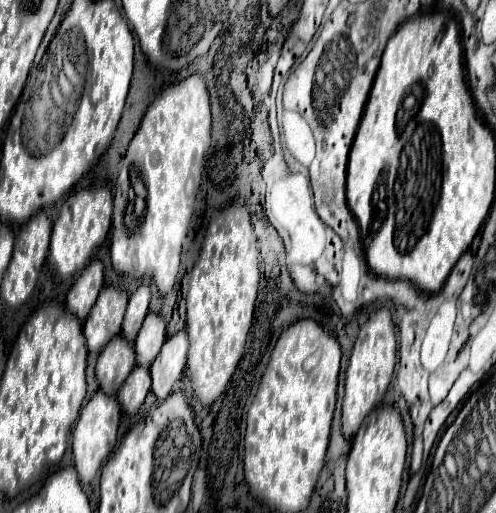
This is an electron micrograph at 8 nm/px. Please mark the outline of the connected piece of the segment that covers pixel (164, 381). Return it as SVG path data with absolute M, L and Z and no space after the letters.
M178 331L166 339L158 357L150 365L152 393L158 397L158 401L166 399L172 391L172 385L180 379L186 365L186 351L188 351L188 335L186 331Z

